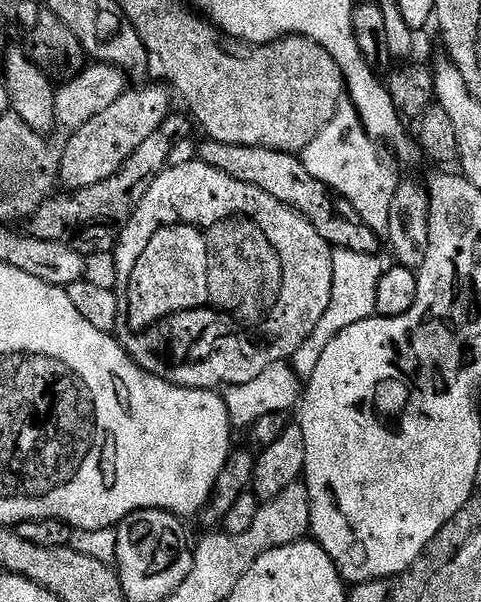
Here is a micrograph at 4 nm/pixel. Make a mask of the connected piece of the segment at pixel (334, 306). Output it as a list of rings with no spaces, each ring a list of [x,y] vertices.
[[[334,249],[333,251],[333,283],[331,303],[327,303],[327,312],[315,326],[315,331],[307,335],[305,342],[295,350],[291,364],[295,372],[303,379],[315,375],[315,367],[323,351],[327,351],[327,343],[339,335],[339,331],[347,331],[347,327],[355,327],[355,323],[363,323],[377,311],[376,297],[379,296],[379,279],[383,279],[387,268],[380,256],[359,255],[356,251]]]

